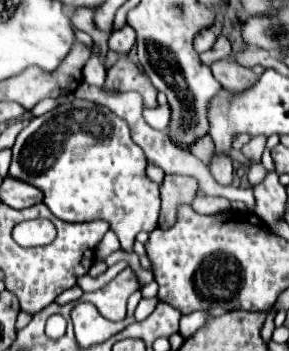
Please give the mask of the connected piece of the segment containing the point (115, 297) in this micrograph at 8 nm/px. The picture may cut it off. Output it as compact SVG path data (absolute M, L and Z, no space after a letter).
M125 268L105 288L101 288L97 292L91 292L91 294L83 294L79 300L81 302L91 302L93 306L97 306L97 310L103 318L123 320L127 298L139 288L141 286L139 286L137 274L131 268Z

